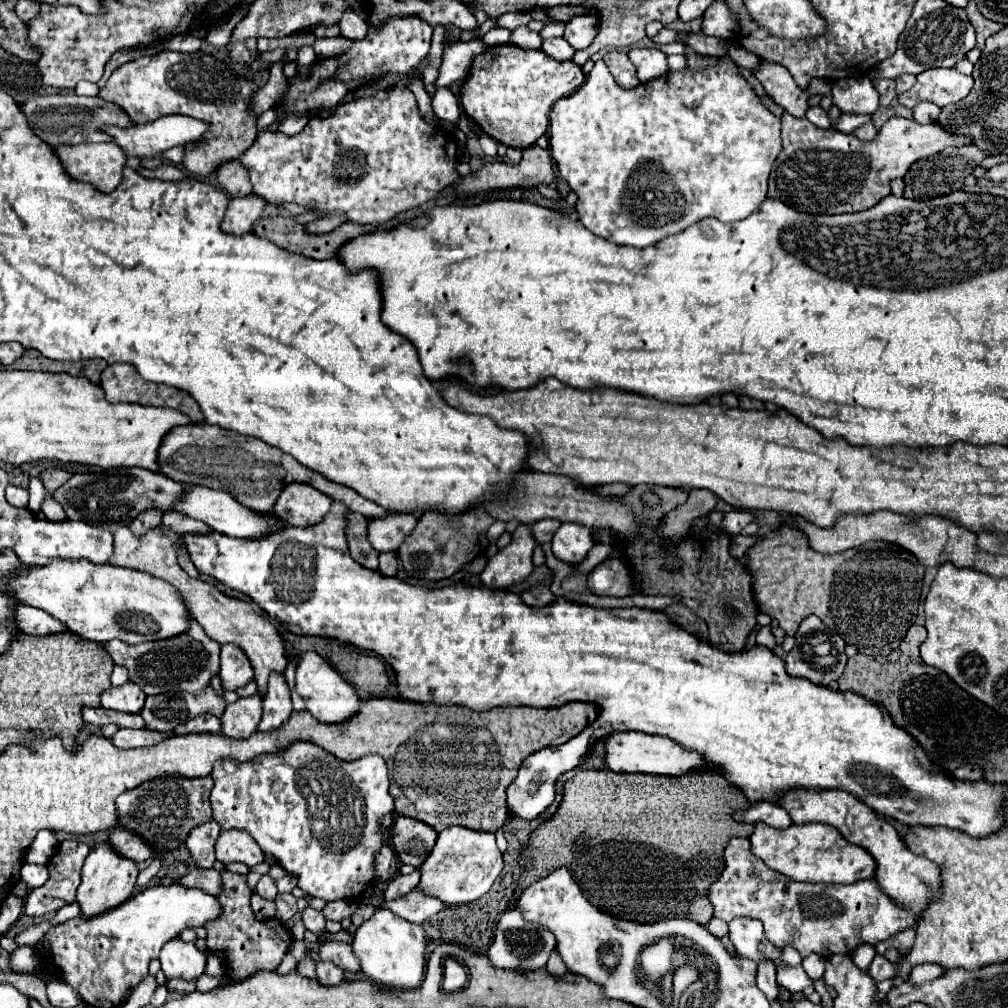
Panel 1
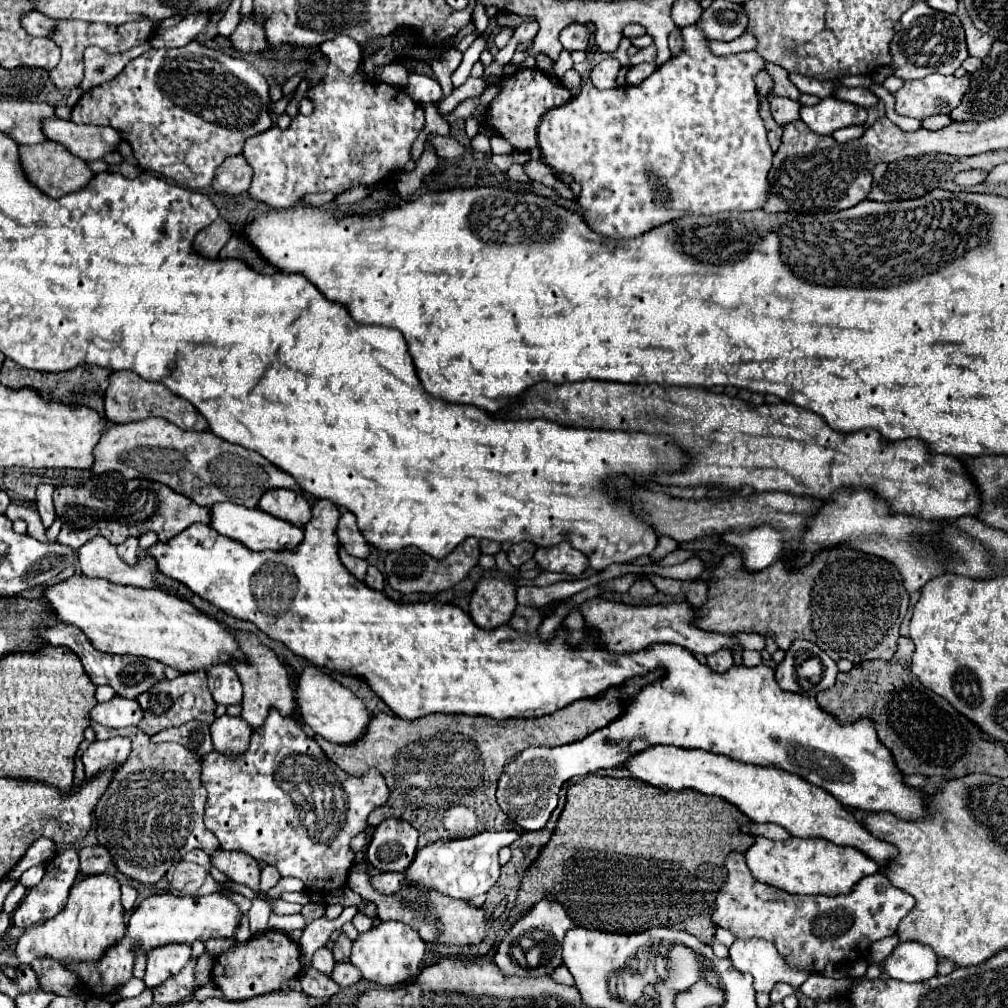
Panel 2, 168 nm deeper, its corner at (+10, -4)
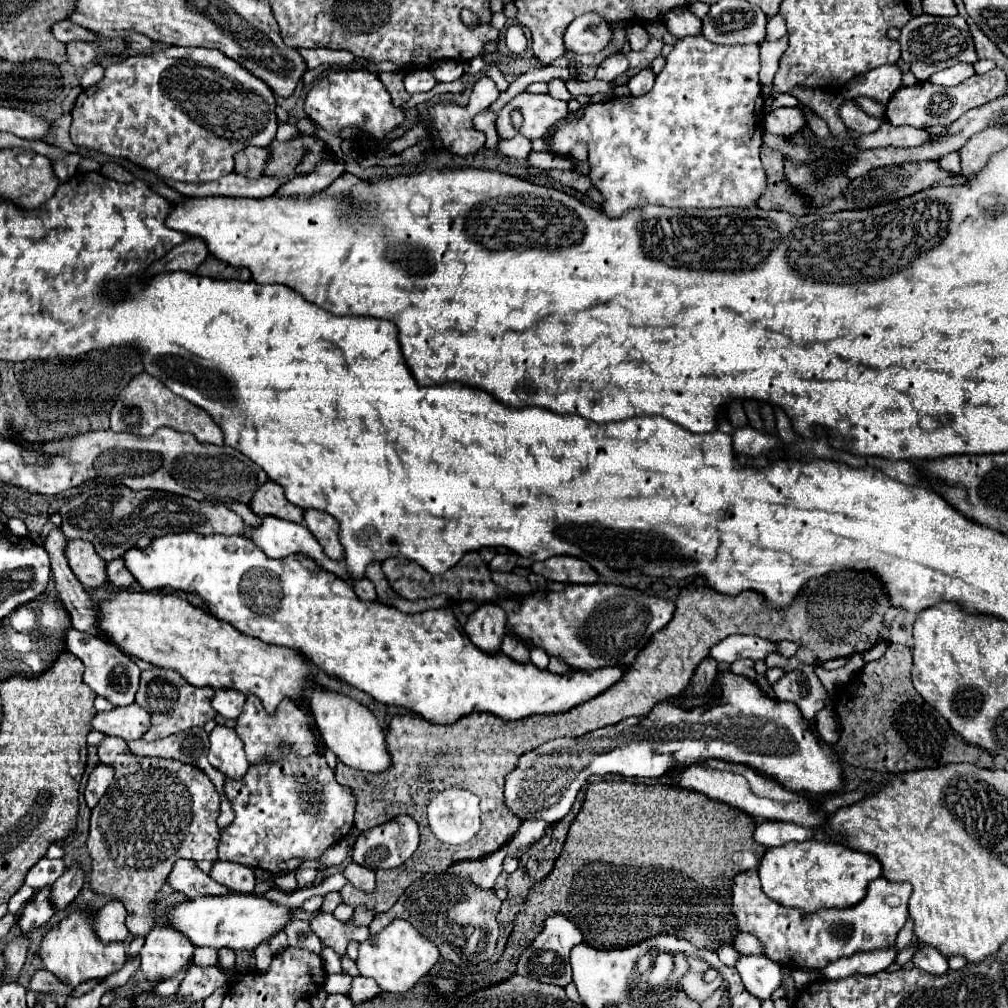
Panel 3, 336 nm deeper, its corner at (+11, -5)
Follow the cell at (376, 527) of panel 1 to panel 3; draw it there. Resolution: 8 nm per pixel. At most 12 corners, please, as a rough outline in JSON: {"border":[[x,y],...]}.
{"border":[[323,511],[303,515],[331,559],[343,557],[337,521]]}

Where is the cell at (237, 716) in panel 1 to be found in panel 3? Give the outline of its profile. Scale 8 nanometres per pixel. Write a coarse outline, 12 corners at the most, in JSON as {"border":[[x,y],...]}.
{"border":[[217,725],[209,735],[209,763],[241,779],[249,763],[235,729]]}

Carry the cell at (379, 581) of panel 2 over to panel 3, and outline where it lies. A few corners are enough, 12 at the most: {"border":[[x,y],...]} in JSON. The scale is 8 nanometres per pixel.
{"border":[[359,579],[353,589],[363,601],[377,601],[375,585]]}

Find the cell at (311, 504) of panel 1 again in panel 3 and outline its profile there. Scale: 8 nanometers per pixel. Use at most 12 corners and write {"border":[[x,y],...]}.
{"border":[[267,481],[249,507],[259,517],[303,521],[303,509],[285,499],[281,485]]}

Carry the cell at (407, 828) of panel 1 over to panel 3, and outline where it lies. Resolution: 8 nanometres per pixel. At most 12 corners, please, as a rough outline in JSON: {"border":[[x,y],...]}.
{"border":[[401,815],[359,835],[353,861],[367,869],[403,865],[419,845]]}

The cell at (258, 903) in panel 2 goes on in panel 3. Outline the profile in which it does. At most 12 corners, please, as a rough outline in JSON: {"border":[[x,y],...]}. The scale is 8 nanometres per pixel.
{"border":[[269,945],[255,949],[257,971],[269,971],[273,951]]}

